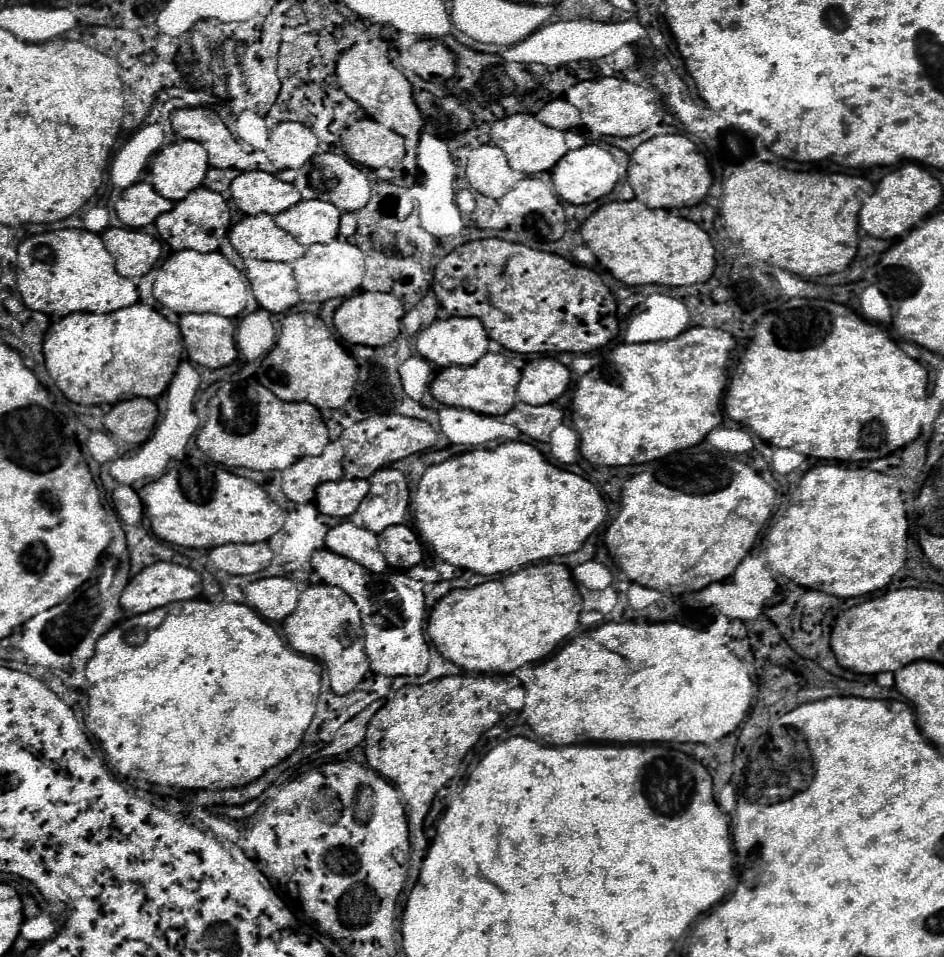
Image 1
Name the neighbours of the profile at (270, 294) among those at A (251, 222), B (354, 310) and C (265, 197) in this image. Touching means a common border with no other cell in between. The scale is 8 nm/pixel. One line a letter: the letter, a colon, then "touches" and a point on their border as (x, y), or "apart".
A: touches (269, 260)
B: apart
C: apart

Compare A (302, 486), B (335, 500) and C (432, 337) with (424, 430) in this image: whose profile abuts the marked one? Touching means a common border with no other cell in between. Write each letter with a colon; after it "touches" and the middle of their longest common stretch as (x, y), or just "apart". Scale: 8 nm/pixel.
A: touches (343, 457)
B: touches (356, 478)
C: apart

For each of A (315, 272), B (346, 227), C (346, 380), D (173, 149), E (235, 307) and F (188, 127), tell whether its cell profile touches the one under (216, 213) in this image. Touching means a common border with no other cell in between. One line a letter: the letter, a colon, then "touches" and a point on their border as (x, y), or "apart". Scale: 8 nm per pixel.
A: apart
B: apart
C: apart
D: touches (187, 193)
E: touches (195, 250)
F: apart

